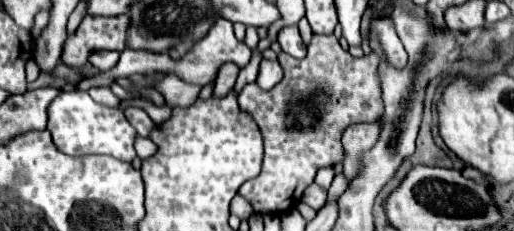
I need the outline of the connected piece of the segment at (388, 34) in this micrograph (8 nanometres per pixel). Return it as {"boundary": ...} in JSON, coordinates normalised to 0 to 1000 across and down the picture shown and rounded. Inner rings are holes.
{"boundary":[[[753,69],[726,87],[726,139],[741,190],[741,234],[722,216],[722,234],[687,251],[660,199],[652,147],[609,147],[589,260],[543,225],[539,260],[554,312],[543,364],[512,390],[488,355],[465,398],[465,459],[492,502],[516,615],[508,753],[477,788],[461,831],[488,883],[496,926],[551,926],[578,892],[589,823],[609,797],[617,736],[648,727],[667,693],[663,580],[671,554],[695,528],[730,528],[741,502],[749,450],[741,433],[737,294],[745,268],[784,294],[792,225],[765,121],[765,87]]]}

